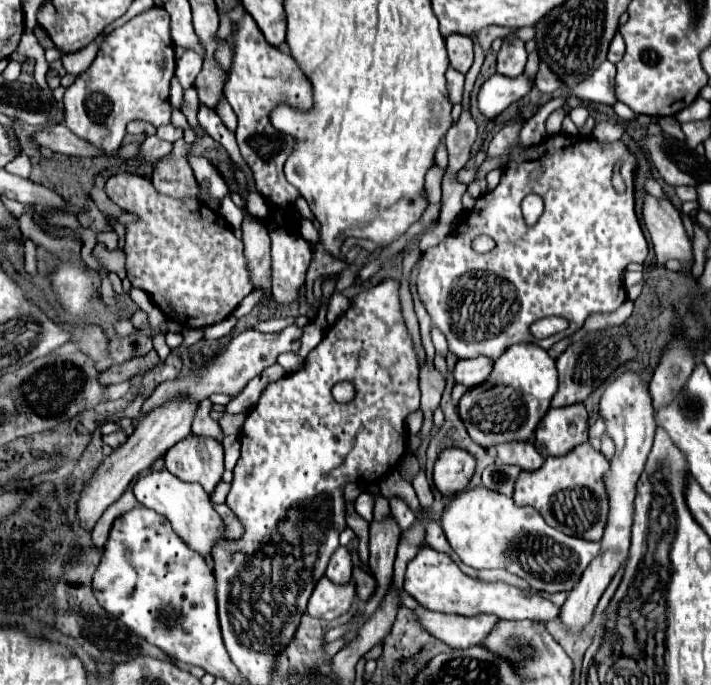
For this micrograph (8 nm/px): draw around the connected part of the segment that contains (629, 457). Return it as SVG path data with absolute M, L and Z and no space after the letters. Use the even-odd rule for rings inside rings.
M625 369L615 381L611 381L611 385L607 385L607 389L601 395L599 413L603 415L603 419L607 423L607 435L617 445L615 457L611 459L611 469L605 475L607 493L609 493L609 499L611 499L611 511L609 511L607 531L603 533L603 539L601 539L599 557L591 561L591 567L587 567L587 571L583 573L579 585L569 593L567 601L561 607L561 623L563 623L565 631L571 633L571 635L579 635L591 623L593 611L595 611L603 591L607 589L607 585L611 583L611 579L617 573L619 565L623 563L623 559L629 553L635 483L637 483L639 475L645 469L645 461L647 461L647 455L651 451L653 435L655 435L655 429L657 429L651 399L653 397L649 393L649 385L643 383L641 373L635 371L635 369Z

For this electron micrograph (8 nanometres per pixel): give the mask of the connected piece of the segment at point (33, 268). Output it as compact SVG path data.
M25 239L25 269L29 274L36 274L37 273L37 266L36 266L36 250L37 246L31 239Z

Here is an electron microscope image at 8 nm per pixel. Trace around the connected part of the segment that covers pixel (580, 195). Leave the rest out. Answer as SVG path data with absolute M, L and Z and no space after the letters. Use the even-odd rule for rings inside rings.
M555 135L531 149L511 155L505 165L499 185L491 193L481 195L475 207L467 211L467 227L449 233L439 245L423 253L417 277L417 291L433 325L447 337L449 351L459 359L483 355L495 361L513 343L535 343L543 349L551 349L557 341L581 329L589 313L615 311L627 299L621 273L627 263L643 263L647 257L647 241L635 215L635 155L627 151L623 141L611 147L599 147L595 139ZM617 163L621 163L619 173L627 185L623 193L617 193L613 187ZM529 193L539 193L545 201L545 211L535 225L527 225L521 215L521 201ZM481 233L489 233L497 243L495 249L485 255L471 249L471 241ZM553 315L565 317L569 327L547 339L535 339L529 331L531 323Z

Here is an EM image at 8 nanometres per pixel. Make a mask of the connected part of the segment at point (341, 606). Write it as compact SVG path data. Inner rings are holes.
M323 577L315 585L315 591L313 591L313 595L309 599L309 605L307 605L307 613L315 619L331 621L331 619L343 615L351 607L353 597L355 597L355 587L353 585L337 587L327 577Z

